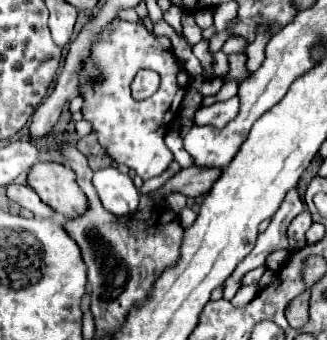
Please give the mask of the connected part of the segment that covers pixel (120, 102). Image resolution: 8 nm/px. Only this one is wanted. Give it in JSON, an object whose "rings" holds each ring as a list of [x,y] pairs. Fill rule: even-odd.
{"rings":[[[115,18],[111,24],[107,24],[95,38],[95,44],[91,44],[91,54],[79,68],[79,94],[83,98],[83,118],[91,124],[97,142],[105,148],[105,152],[111,156],[115,164],[125,164],[127,168],[135,170],[141,180],[149,180],[153,176],[161,176],[169,164],[173,162],[171,150],[165,146],[163,136],[167,128],[173,124],[175,116],[179,114],[181,100],[185,96],[185,90],[189,86],[189,74],[177,60],[171,48],[171,40],[167,36],[157,36],[147,30],[143,22],[125,22],[121,18]],[[141,68],[151,68],[161,74],[161,86],[155,92],[155,96],[147,100],[133,100],[131,96],[131,82],[135,74]]]}

